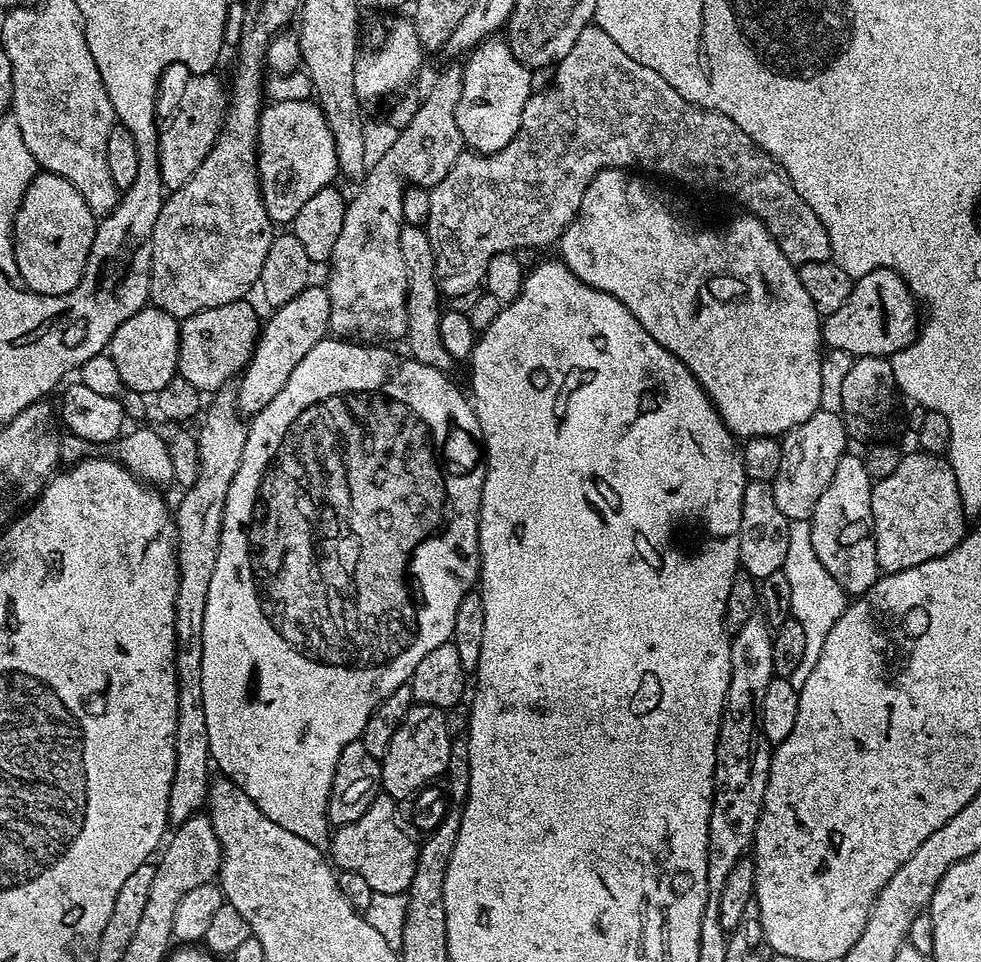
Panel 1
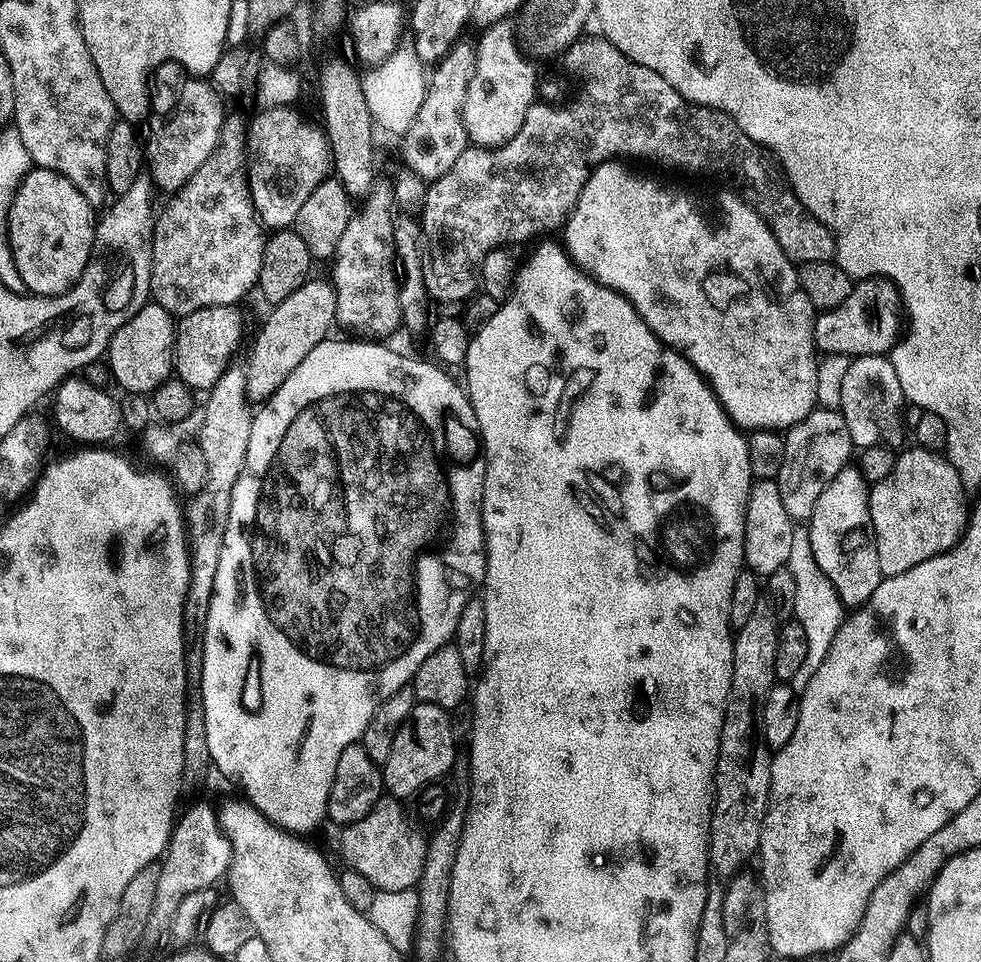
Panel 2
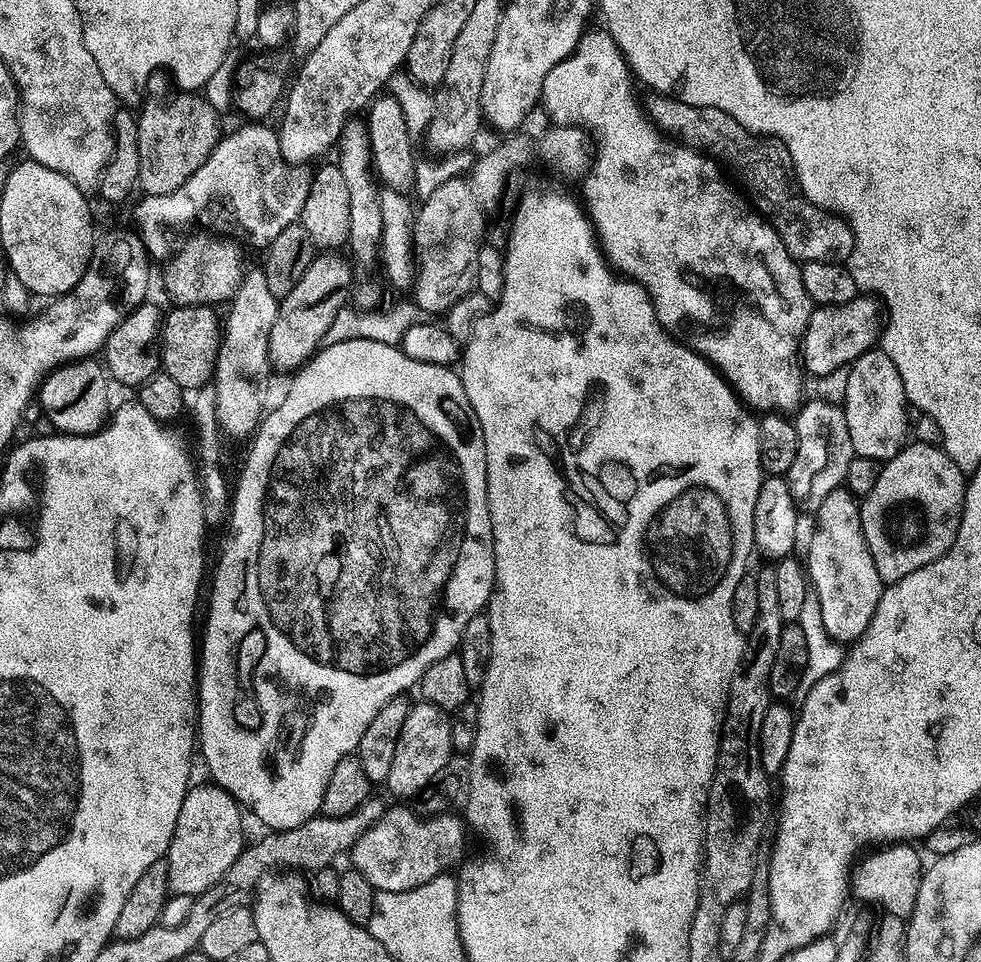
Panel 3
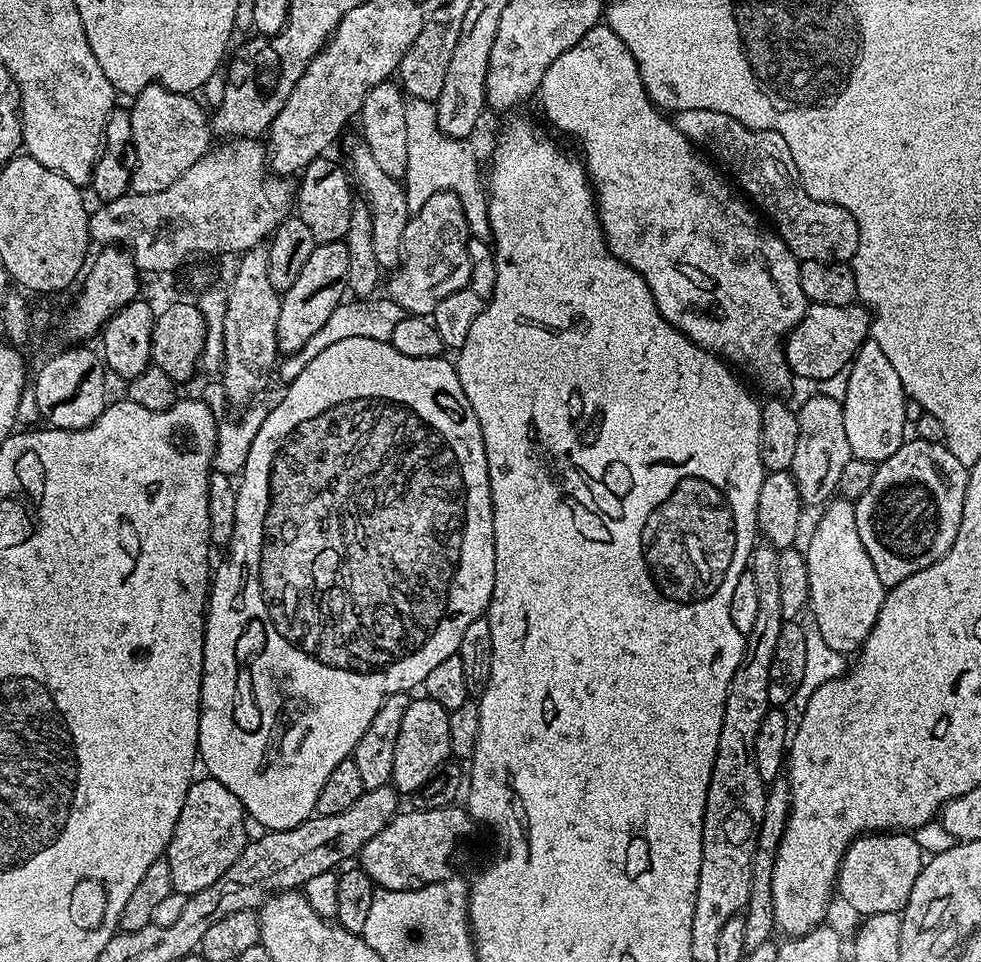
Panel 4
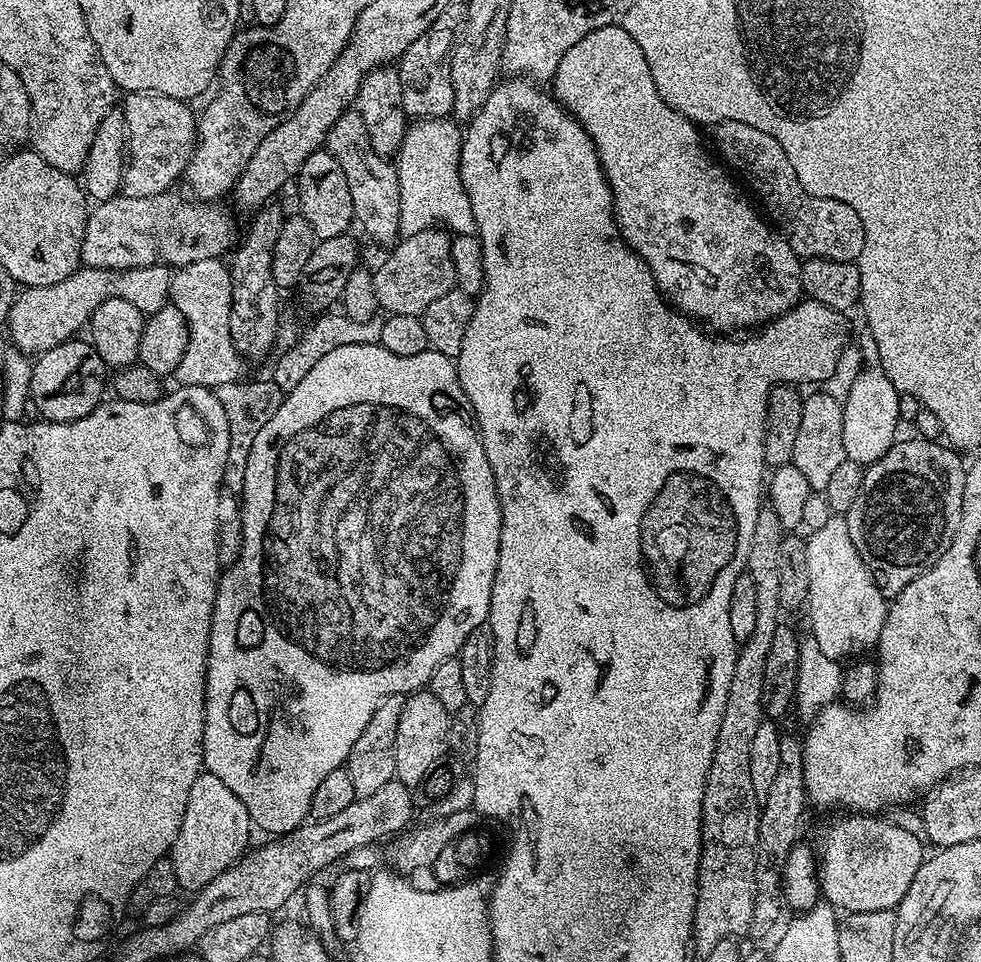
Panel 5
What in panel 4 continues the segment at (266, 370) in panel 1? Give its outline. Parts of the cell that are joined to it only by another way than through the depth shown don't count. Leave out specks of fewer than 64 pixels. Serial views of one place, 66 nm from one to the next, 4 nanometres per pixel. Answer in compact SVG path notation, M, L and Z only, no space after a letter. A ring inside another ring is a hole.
M343 240L317 244L294 286L290 286L290 290L283 292L280 297L276 346L281 353L298 352L310 336L325 325L326 318L345 299L347 278L348 248Z

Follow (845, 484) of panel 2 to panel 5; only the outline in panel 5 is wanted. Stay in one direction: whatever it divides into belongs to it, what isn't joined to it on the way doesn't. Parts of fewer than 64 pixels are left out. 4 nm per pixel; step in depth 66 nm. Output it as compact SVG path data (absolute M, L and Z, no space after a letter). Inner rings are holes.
M840 514L829 515L829 520L821 528L816 528L807 537L806 567L810 570L810 594L806 605L808 620L812 623L811 639L822 654L831 660L847 661L847 656L860 658L863 652L871 653L880 640L882 626L886 622L889 601L880 593L866 562L858 554L854 542L850 542L847 519Z

